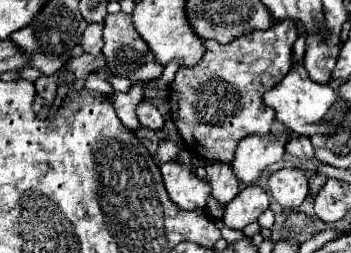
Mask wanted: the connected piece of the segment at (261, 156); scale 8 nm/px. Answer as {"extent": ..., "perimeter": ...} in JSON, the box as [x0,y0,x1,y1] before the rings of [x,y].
{"extent":[230,134,286,184],"perimeter":[[[272,134],[266,136],[248,136],[238,144],[236,156],[230,162],[234,176],[244,184],[258,182],[262,170],[284,156],[286,138],[274,138]]]}

